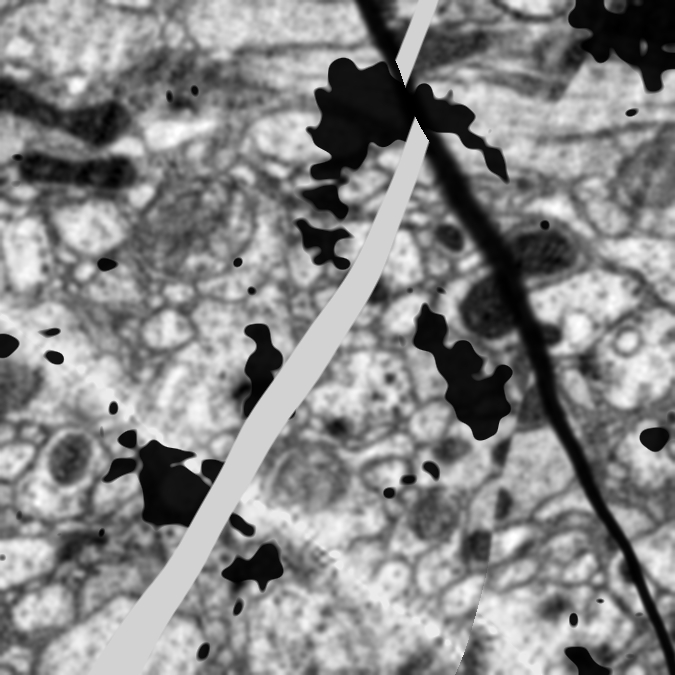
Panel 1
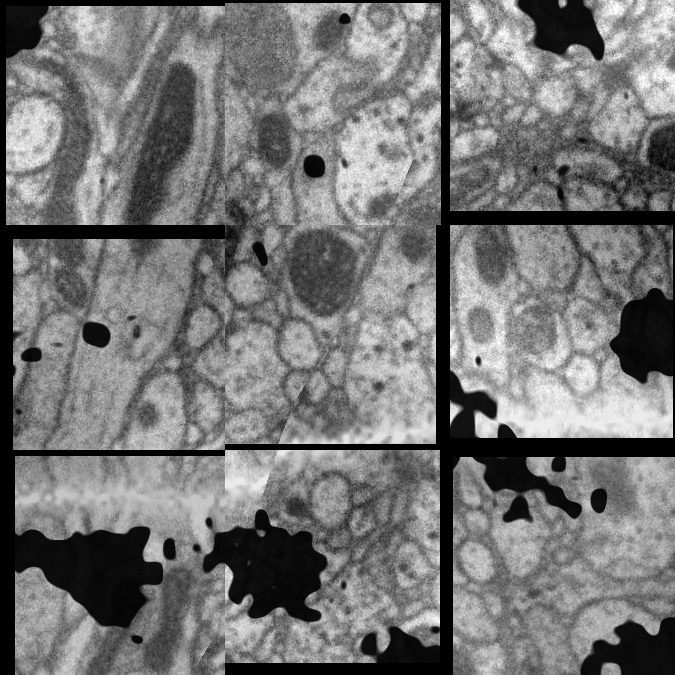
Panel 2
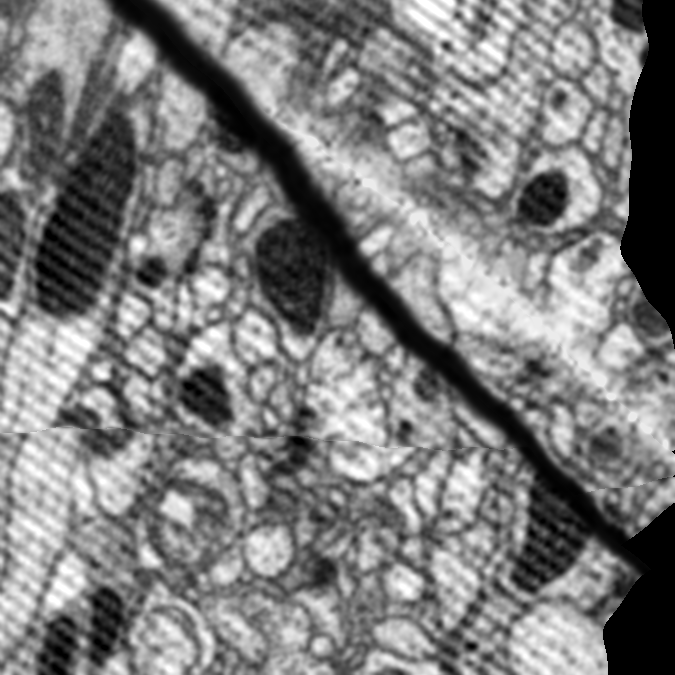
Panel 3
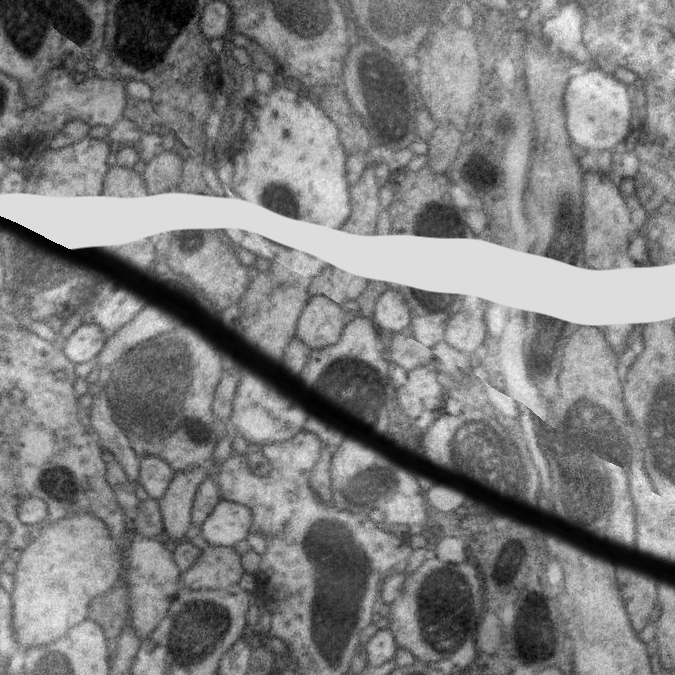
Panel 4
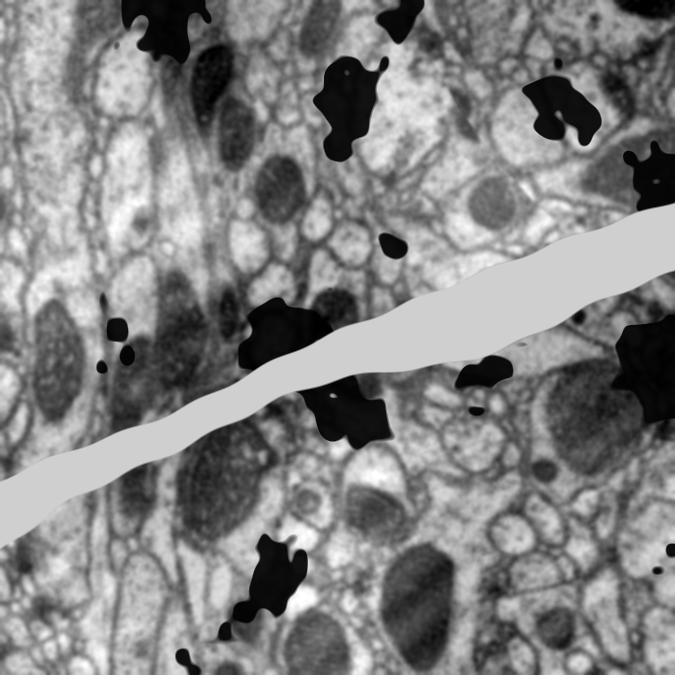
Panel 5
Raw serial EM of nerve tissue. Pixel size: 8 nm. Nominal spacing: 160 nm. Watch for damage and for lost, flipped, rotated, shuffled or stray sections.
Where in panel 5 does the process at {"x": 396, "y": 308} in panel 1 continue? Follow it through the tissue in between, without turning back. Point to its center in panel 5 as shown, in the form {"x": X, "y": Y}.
{"x": 353, "y": 243}

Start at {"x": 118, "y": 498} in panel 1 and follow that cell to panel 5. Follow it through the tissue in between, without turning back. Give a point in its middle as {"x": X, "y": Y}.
{"x": 535, "y": 571}

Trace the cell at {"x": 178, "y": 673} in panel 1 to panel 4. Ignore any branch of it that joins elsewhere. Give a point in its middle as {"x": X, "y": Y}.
{"x": 70, "y": 562}

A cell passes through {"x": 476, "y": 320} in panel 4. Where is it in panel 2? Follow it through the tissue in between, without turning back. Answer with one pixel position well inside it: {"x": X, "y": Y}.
{"x": 203, "y": 325}

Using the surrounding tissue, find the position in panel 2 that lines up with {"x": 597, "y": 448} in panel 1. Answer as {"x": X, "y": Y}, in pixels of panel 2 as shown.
{"x": 540, "y": 141}

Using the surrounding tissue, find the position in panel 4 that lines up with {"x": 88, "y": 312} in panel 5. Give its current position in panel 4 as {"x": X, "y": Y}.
{"x": 636, "y": 369}

